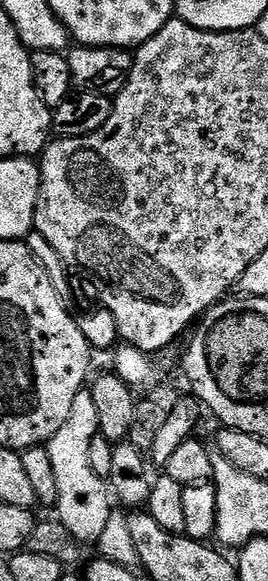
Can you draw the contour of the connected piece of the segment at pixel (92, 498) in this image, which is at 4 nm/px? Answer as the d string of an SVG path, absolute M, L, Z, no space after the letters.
M85 389L74 397L74 409L70 409L70 417L58 433L46 444L50 453L50 461L54 464L54 481L58 481L58 501L54 511L58 521L74 533L74 537L82 545L99 544L106 521L110 521L114 510L114 496L102 477L94 473L90 465L90 441L100 434L98 408L94 405L91 390Z

